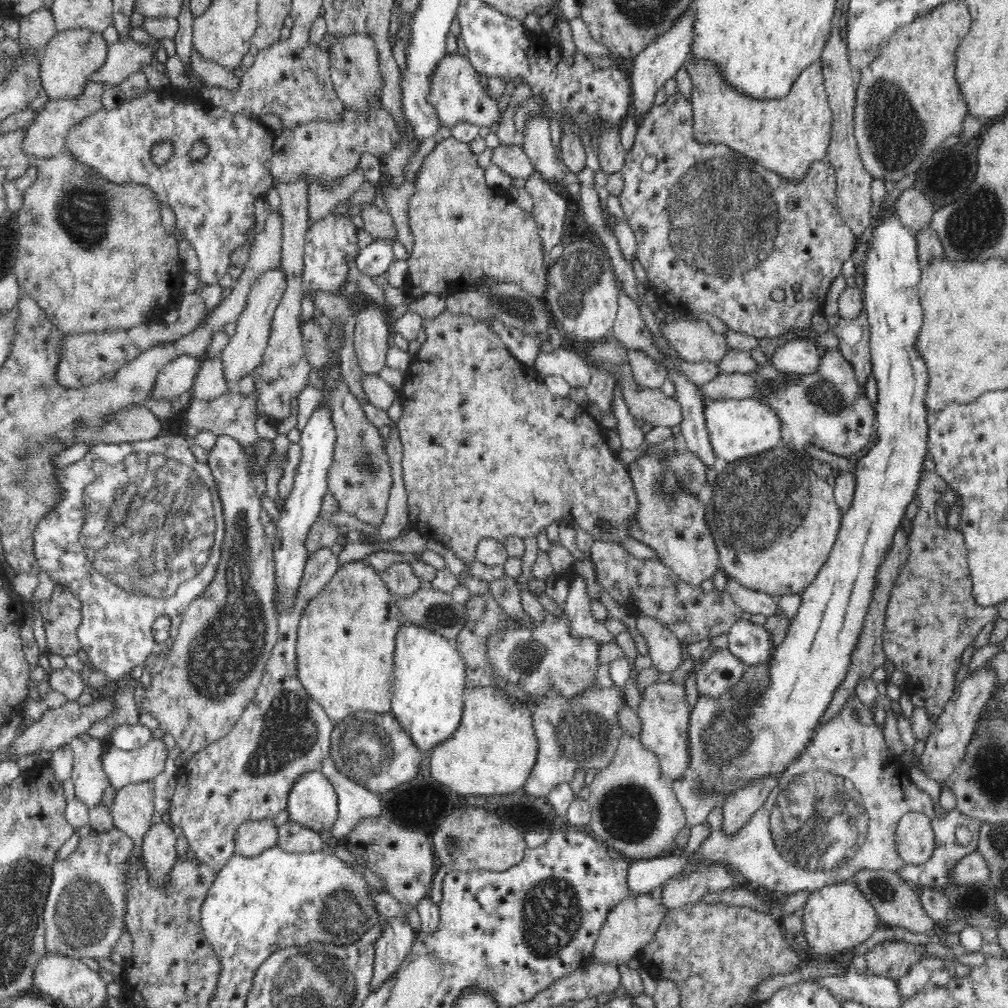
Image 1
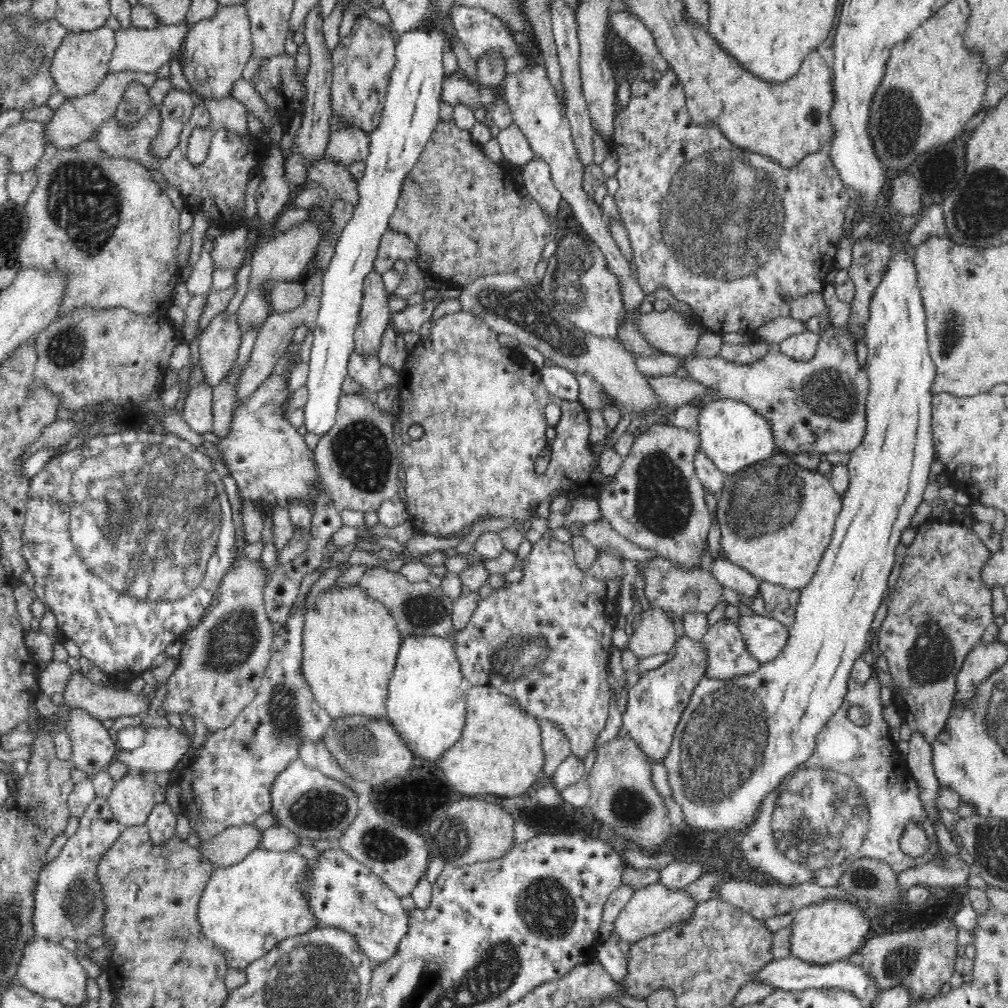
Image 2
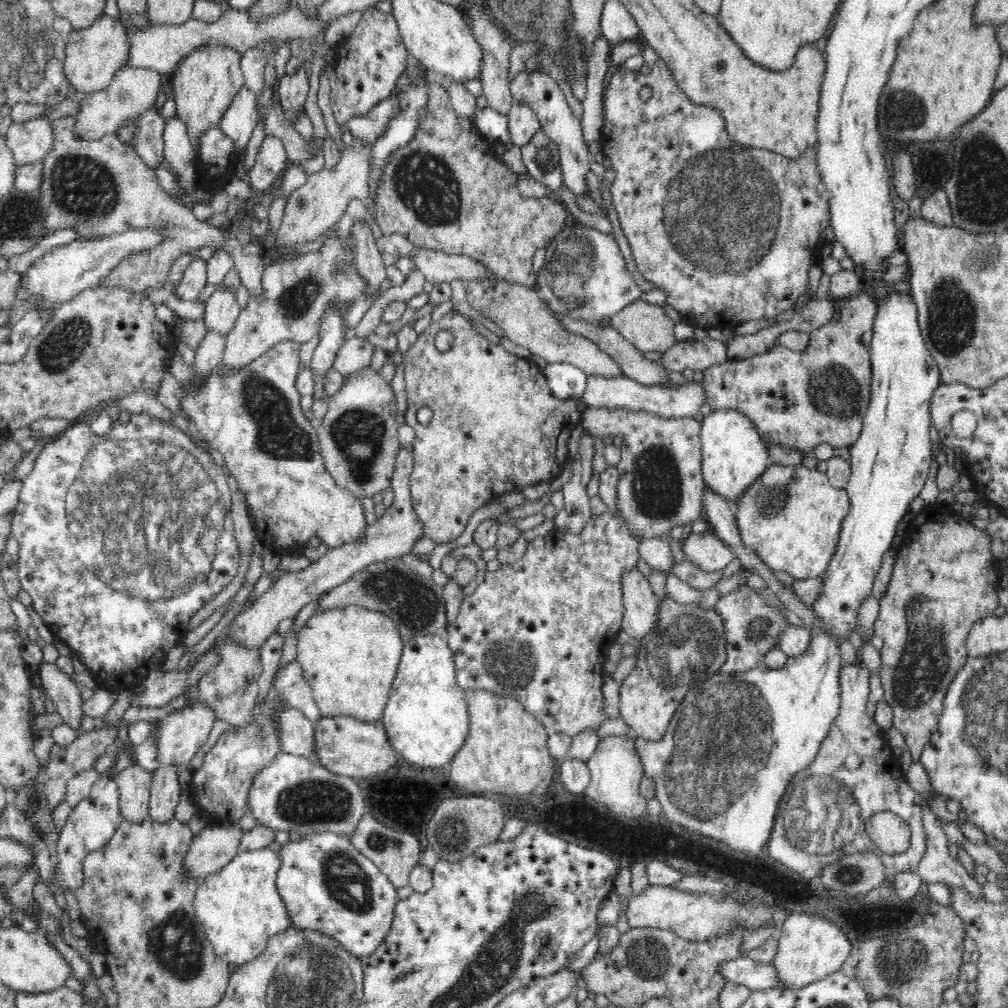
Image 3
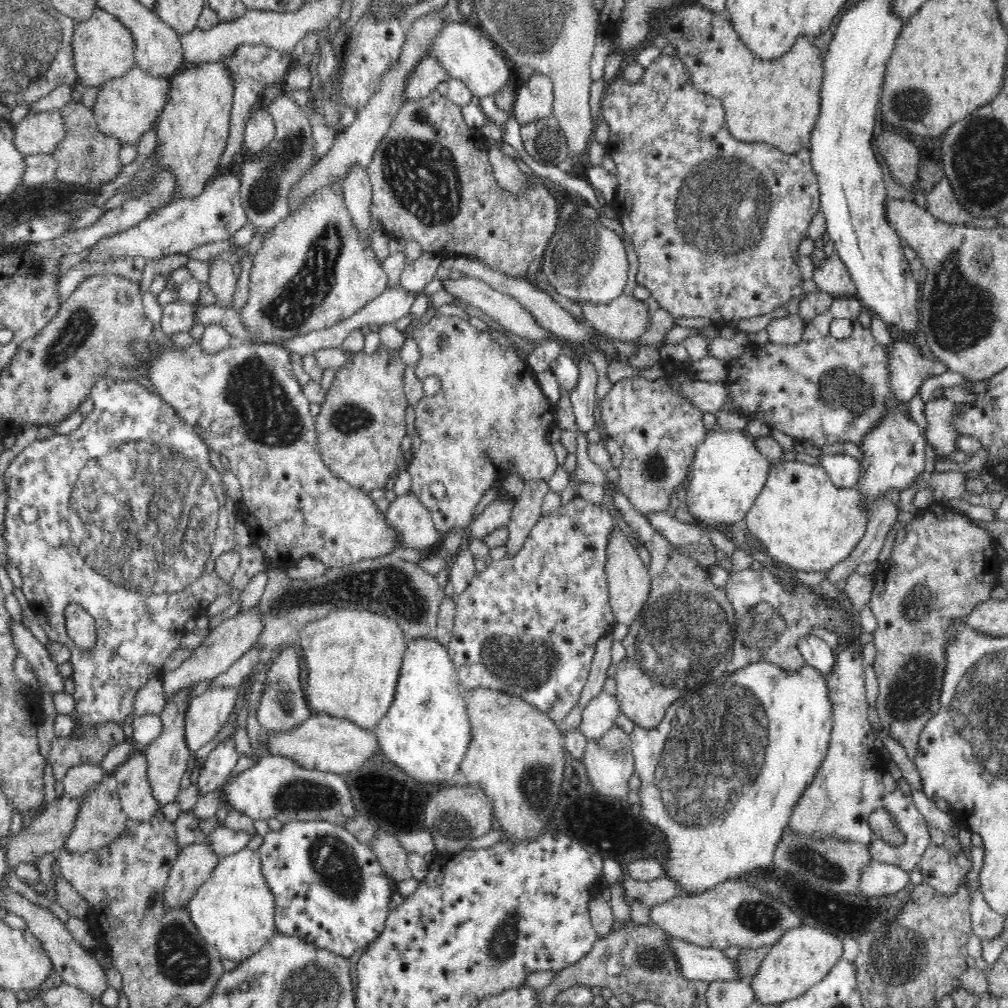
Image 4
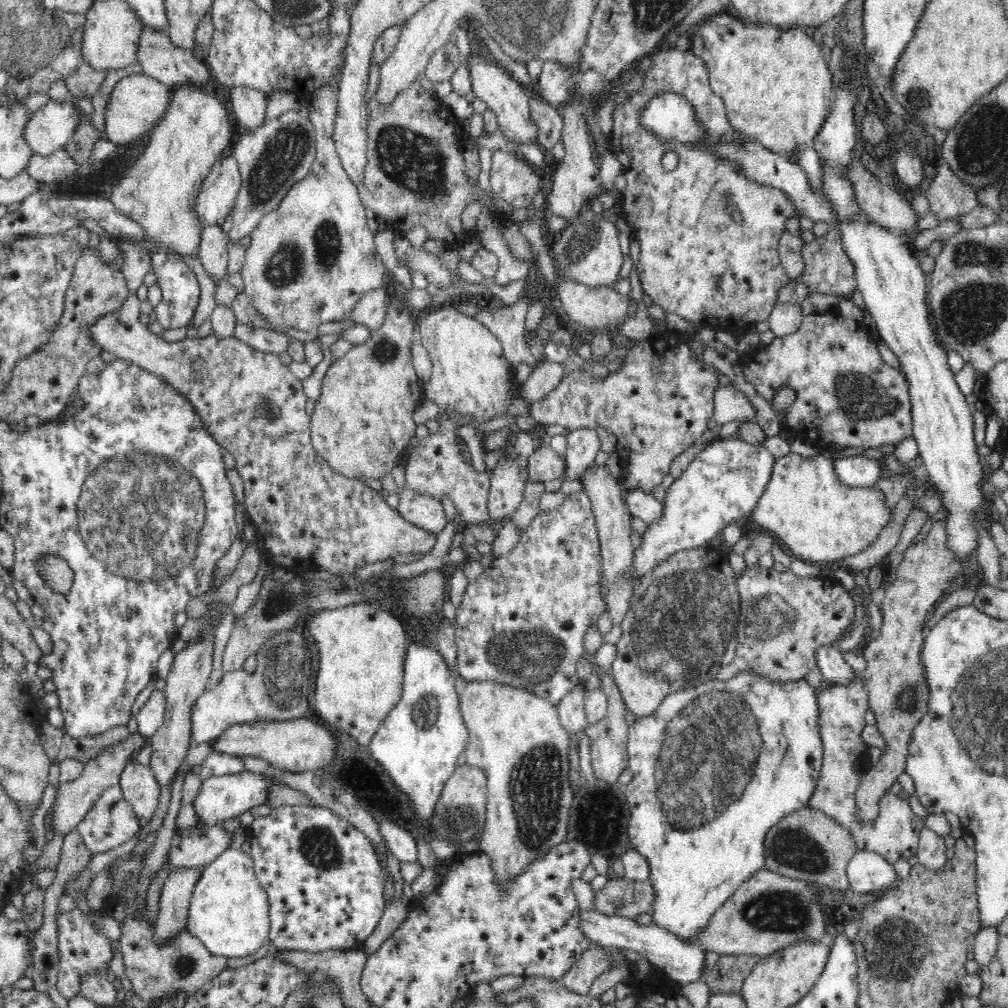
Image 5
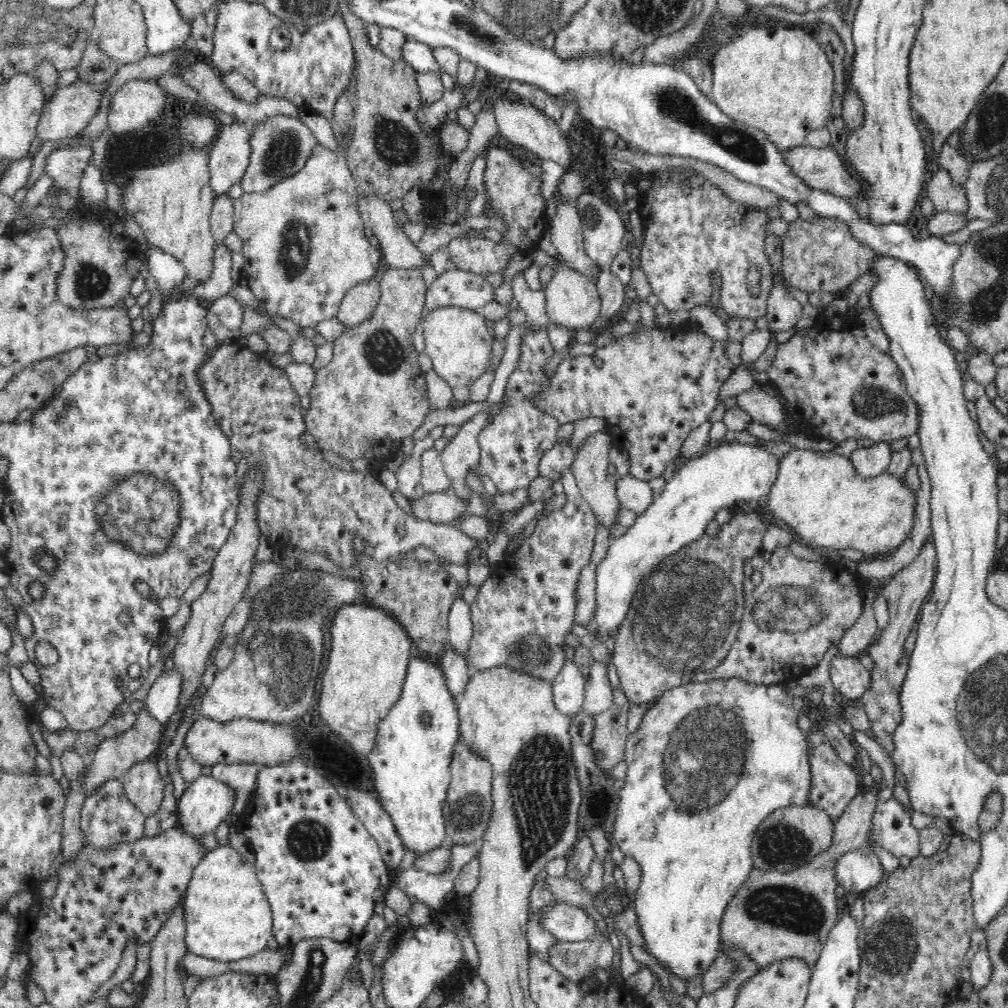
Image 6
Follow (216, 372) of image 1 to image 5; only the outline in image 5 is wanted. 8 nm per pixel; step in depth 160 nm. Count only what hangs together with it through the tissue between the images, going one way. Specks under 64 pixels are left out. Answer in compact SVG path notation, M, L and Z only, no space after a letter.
M220 225L204 227L199 244L199 259L209 278L226 280L229 238Z

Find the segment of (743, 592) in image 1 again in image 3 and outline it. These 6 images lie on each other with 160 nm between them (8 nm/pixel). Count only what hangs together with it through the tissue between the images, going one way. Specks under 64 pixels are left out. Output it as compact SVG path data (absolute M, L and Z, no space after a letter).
M712 529L704 535L691 535L683 542L683 553L696 567L706 573L725 570L737 558L736 552L720 540Z

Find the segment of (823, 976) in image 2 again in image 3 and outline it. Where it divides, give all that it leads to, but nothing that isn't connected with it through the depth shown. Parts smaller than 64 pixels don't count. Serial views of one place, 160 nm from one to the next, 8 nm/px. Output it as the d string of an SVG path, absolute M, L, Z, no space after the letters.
M746 955L720 961L715 968L718 975L723 976L728 983L747 987L750 991L778 987L777 972L773 964L758 963Z

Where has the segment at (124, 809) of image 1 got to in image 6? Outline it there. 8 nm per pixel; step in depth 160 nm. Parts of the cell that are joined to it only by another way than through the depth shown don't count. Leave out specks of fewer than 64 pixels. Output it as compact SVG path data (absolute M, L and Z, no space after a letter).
M151 759L134 763L120 779L125 795L145 817L152 816L163 799L164 784L158 774L158 767Z

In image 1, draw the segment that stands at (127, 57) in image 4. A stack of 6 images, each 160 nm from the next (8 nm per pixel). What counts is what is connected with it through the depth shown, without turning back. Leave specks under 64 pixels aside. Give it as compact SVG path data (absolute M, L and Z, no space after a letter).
M86 28L57 31L56 36L45 46L40 61L40 81L50 100L71 99L84 94L84 86L91 81L91 76L104 66L107 48L102 33Z

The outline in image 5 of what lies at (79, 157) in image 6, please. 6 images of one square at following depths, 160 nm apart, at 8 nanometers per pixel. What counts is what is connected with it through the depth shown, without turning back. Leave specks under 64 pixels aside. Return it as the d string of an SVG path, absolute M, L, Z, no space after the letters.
M62 148L46 156L33 153L26 169L43 185L46 182L58 183L78 173L80 168L74 157Z

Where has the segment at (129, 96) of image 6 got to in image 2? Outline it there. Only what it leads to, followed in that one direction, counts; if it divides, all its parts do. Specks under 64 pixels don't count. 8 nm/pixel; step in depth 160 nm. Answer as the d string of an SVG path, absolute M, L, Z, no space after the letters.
M108 72L102 84L94 92L82 97L68 98L53 112L50 123L45 124L46 144L51 142L58 148L66 148L94 138L93 132L104 121L107 121L110 117L114 118L119 102L132 83L139 83L150 89L157 80L156 73L151 72Z

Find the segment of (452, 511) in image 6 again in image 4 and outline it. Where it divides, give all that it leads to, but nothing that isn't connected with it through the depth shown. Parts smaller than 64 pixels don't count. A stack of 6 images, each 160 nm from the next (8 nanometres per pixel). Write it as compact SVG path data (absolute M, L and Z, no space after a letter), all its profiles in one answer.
M411 492L398 496L383 515L399 536L399 552L405 548L424 549L440 538L430 511Z

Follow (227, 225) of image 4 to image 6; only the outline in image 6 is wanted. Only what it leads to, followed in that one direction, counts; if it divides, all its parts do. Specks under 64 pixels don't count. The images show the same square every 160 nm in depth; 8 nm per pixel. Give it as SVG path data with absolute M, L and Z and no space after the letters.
M240 121L220 126L208 150L210 184L215 196L226 194L234 184L241 182L249 165L250 131L250 125Z

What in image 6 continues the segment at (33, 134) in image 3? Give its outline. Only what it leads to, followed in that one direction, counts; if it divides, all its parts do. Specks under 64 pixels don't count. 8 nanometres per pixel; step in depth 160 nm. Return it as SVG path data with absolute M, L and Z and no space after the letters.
M76 81L69 86L56 89L54 95L47 99L47 103L44 105L35 135L43 143L64 140L64 138L80 133L89 125L90 119L99 109L100 99L104 96L104 92L108 90L108 86L110 86L110 81L102 85L88 85L88 83Z

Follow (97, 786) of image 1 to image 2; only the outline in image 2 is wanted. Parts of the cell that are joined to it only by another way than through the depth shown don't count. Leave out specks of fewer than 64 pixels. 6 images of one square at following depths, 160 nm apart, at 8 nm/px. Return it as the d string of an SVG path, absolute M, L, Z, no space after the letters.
M70 709L64 716L65 728L72 743L71 760L78 770L92 779L115 762L118 746L108 729L84 709Z

